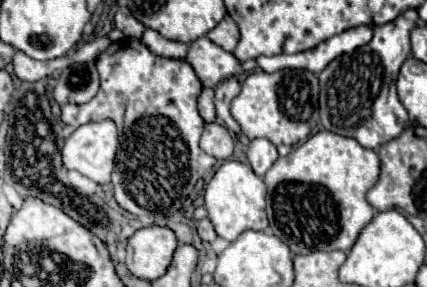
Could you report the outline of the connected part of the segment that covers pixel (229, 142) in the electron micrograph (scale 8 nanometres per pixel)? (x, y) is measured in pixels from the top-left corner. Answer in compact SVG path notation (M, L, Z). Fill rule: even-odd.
M212 122L212 124L204 126L200 148L206 154L214 156L216 160L228 160L234 152L234 140L232 140L232 136L228 134L228 130L224 126Z

